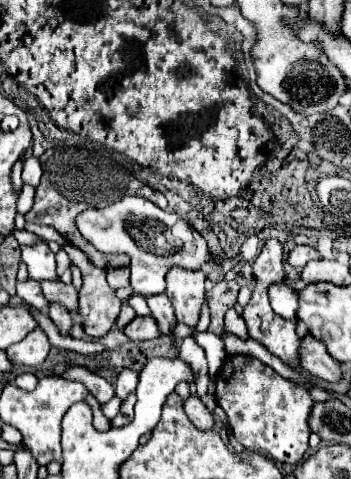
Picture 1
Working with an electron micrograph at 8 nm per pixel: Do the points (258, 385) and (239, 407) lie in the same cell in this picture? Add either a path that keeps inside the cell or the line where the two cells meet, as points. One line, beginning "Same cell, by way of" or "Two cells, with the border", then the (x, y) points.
Same cell, by way of (241, 403)

